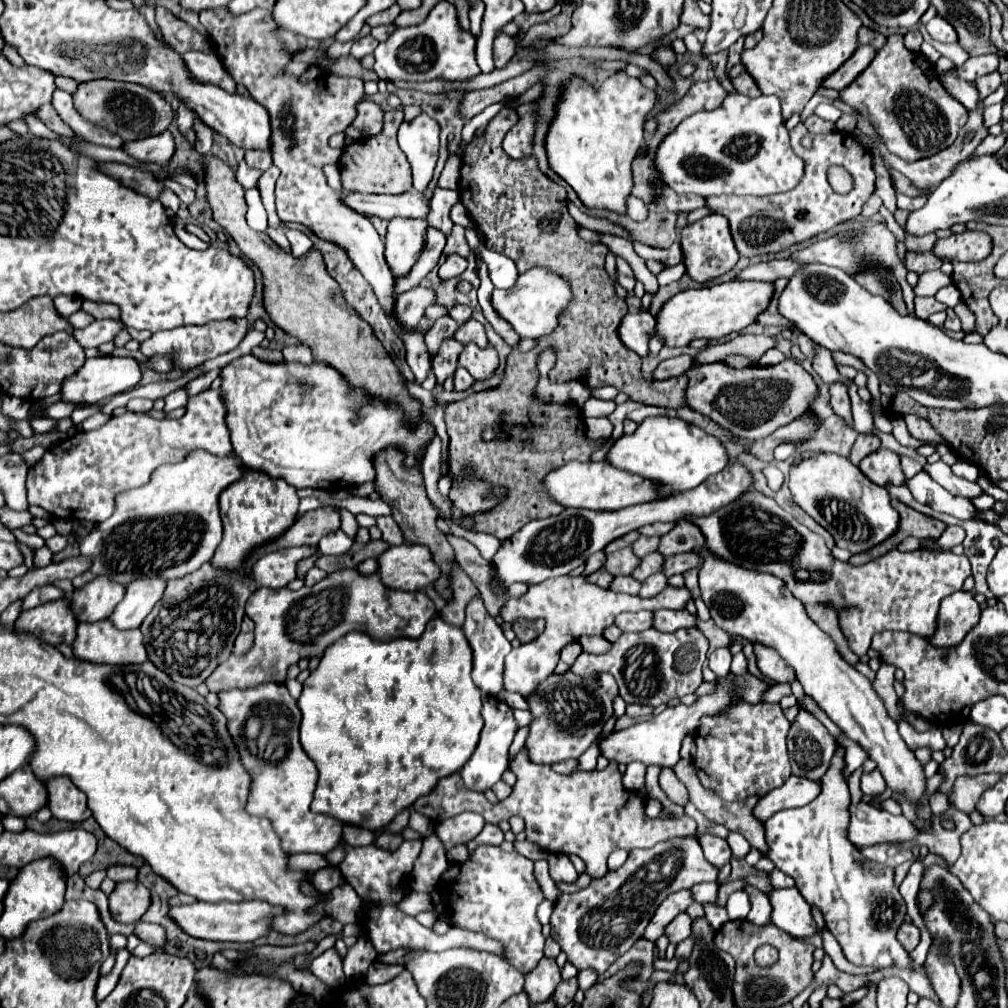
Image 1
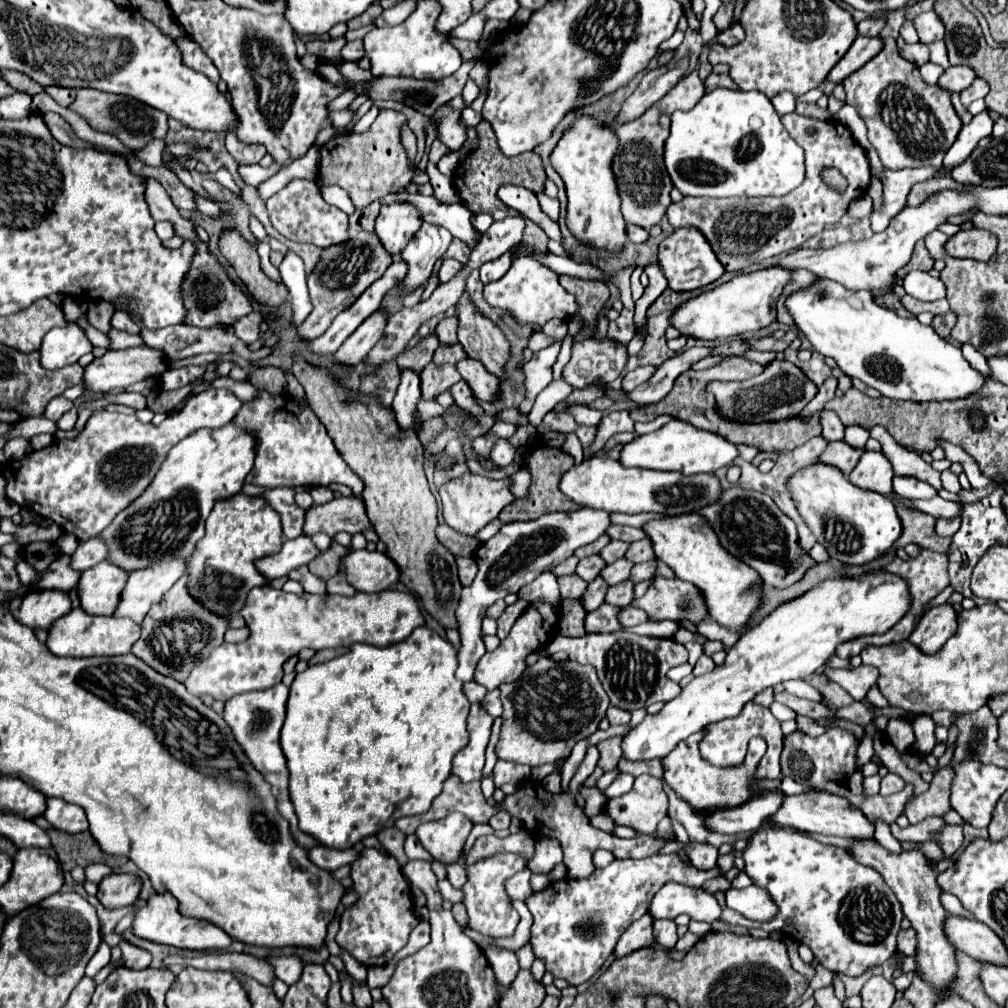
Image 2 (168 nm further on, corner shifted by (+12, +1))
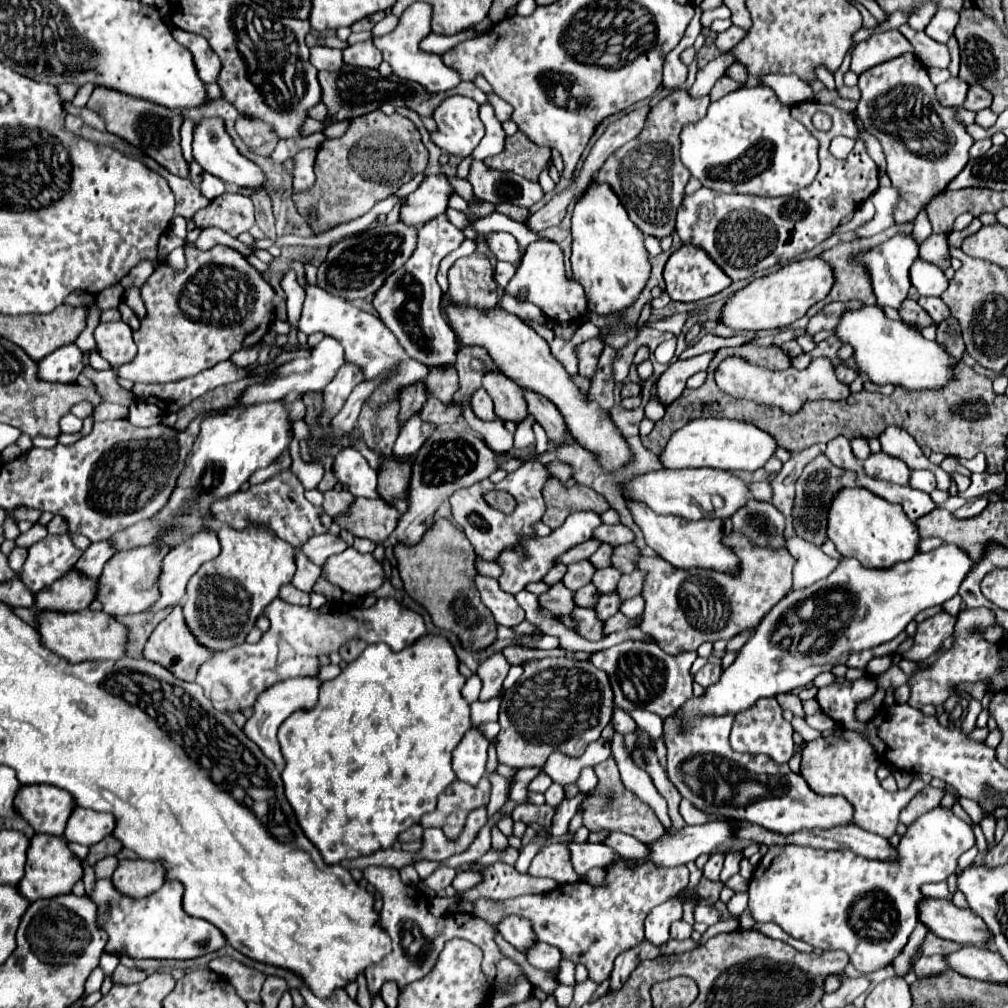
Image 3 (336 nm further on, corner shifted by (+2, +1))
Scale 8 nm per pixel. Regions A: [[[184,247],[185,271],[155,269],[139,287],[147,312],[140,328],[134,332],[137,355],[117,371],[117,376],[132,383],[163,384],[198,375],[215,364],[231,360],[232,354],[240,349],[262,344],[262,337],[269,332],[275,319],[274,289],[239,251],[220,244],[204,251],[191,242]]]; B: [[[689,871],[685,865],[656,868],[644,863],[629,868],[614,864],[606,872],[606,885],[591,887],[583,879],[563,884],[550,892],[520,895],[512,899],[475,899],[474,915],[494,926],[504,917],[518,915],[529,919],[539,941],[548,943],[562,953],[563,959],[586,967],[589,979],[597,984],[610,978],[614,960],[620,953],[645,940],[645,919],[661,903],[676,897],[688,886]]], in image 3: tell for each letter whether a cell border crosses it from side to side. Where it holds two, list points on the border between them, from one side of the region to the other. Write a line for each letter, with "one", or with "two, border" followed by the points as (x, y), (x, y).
A: one
B: one

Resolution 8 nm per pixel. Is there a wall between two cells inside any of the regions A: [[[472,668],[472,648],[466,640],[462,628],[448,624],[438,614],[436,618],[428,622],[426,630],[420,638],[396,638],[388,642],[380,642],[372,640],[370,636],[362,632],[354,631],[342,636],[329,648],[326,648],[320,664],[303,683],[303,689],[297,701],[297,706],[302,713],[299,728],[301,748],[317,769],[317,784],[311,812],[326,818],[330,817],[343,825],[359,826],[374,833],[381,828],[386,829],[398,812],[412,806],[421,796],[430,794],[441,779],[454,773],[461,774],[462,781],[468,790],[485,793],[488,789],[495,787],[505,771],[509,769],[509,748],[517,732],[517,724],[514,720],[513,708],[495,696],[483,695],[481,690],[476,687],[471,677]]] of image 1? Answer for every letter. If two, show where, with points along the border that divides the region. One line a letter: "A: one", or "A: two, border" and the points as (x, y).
A: two, border (482, 694), (480, 696), (482, 727), (475, 749), (459, 772)

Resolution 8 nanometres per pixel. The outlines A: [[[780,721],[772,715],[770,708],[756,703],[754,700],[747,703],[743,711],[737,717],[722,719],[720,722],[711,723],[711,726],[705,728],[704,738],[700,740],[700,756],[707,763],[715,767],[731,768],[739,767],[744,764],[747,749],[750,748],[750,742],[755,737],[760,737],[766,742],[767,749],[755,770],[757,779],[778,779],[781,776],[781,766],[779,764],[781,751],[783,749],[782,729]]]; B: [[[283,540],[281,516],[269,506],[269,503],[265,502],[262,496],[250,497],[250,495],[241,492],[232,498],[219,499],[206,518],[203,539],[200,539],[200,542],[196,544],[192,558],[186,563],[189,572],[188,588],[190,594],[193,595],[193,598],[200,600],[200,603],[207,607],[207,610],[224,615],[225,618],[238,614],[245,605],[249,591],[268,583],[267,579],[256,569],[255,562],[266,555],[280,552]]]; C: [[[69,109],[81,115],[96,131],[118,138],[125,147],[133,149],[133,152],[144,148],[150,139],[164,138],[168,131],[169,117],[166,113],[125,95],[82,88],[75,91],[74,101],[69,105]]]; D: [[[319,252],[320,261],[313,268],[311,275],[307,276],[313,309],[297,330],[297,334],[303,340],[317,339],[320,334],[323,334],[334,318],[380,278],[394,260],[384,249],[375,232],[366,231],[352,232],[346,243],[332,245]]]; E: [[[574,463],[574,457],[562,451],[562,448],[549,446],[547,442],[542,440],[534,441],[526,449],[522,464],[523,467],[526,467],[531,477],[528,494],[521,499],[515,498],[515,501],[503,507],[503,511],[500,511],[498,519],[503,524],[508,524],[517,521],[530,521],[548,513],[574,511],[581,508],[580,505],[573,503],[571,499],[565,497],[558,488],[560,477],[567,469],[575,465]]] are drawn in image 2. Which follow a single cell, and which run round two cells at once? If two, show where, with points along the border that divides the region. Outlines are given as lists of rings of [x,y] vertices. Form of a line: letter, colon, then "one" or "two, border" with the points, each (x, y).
A: one
B: one
C: one
D: one
E: one

